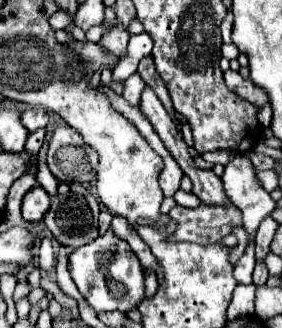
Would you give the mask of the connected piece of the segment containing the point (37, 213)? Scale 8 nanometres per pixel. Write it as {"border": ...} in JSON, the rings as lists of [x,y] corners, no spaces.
{"border":[[[34,185],[22,199],[22,219],[24,221],[32,221],[32,223],[38,223],[42,221],[42,217],[46,215],[50,207],[50,197],[48,193],[40,187],[40,185]]]}

